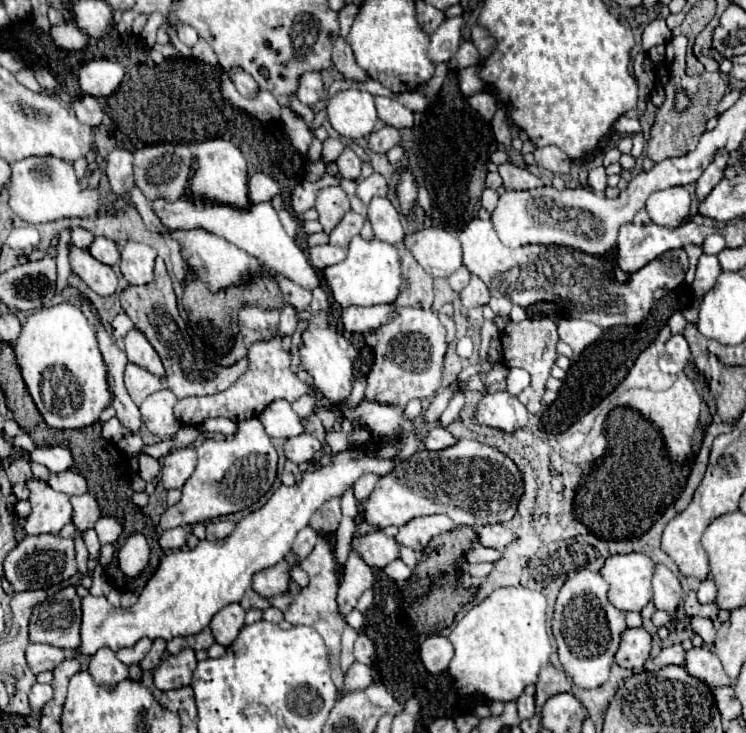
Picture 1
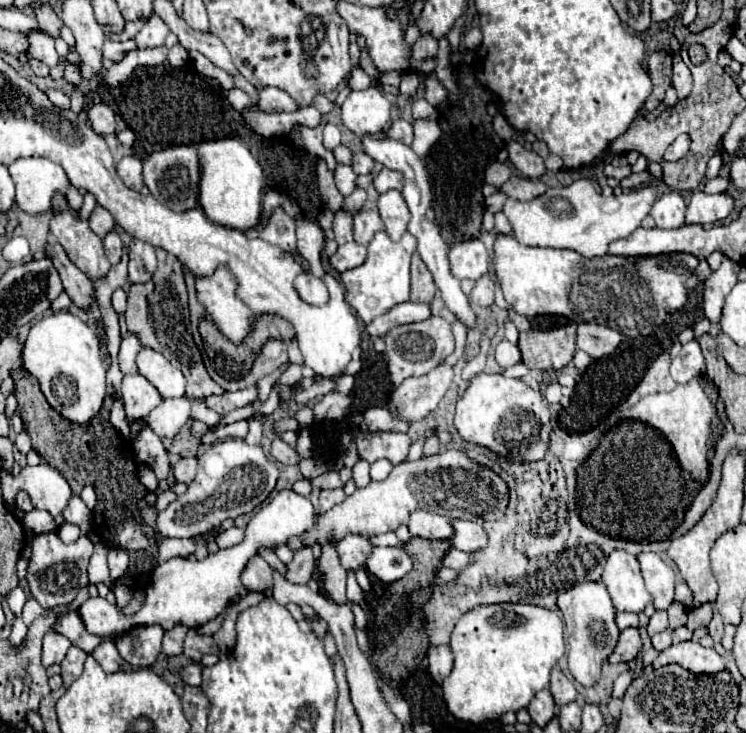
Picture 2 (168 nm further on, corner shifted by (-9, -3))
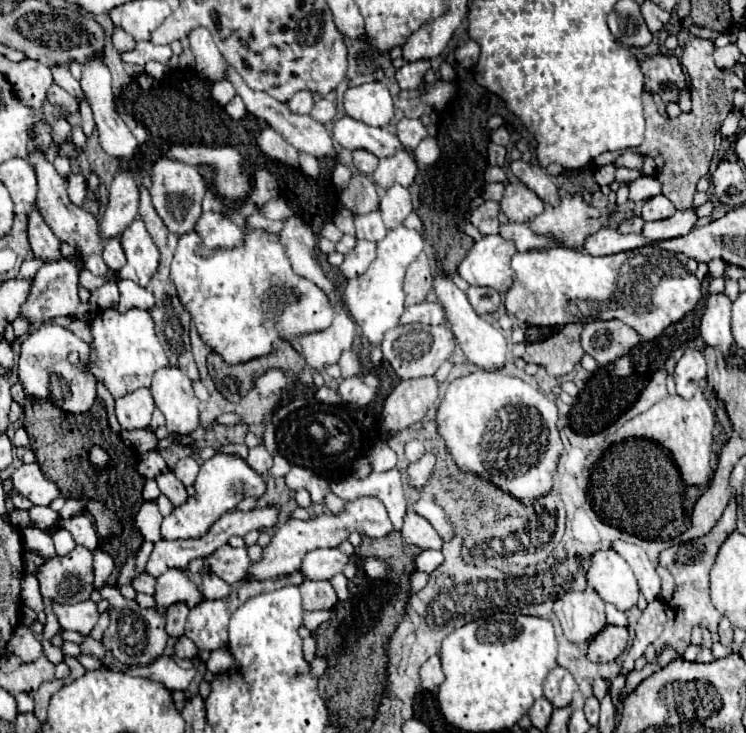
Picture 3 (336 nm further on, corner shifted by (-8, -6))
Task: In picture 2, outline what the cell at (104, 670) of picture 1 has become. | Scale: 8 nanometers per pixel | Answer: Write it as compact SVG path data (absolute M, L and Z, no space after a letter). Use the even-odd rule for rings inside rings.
M103 641L95 647L95 651L91 653L95 657L95 661L103 667L103 671L107 673L117 673L121 671L121 665L123 665L123 659L115 647L115 643L111 641Z

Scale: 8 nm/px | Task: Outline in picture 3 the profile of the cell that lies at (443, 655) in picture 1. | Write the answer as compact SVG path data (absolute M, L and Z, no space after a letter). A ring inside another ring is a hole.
M430 656L422 670L420 670L420 682L422 682L422 688L436 694L440 684L444 682L444 672L442 672L442 666L440 666L440 658L438 656Z

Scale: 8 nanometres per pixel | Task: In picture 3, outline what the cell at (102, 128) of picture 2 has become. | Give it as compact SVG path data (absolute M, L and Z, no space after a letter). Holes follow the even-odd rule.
M92 56L84 66L82 66L82 90L88 96L88 102L92 106L94 112L94 120L96 120L96 128L100 134L100 144L102 148L116 156L116 158L124 158L124 160L132 160L138 156L140 144L138 140L132 136L132 132L128 130L128 126L124 124L124 120L116 114L114 110L114 100L112 100L112 78L110 78L110 70L108 66L102 62L102 56Z

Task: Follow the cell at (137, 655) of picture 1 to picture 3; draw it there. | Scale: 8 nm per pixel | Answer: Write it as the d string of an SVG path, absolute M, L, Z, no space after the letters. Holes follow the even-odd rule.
M104 586L100 594L104 600L108 600L108 612L110 612L110 626L106 628L102 638L106 650L110 650L116 660L128 666L146 666L156 658L160 658L168 642L168 634L164 630L166 618L158 614L156 608L140 608L136 600L122 598L118 588Z

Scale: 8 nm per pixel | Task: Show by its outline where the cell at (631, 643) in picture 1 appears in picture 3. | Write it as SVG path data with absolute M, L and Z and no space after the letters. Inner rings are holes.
M606 624L606 630L602 630L598 638L592 638L588 642L586 656L590 658L590 662L612 662L624 652L626 642L628 642L626 628Z

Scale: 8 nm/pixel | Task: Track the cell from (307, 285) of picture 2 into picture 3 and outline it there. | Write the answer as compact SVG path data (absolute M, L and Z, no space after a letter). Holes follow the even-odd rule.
M256 228L246 234L242 246L214 250L210 256L200 256L200 246L202 238L196 230L178 238L170 282L204 344L220 354L226 364L266 356L276 340L292 342L302 334L330 326L334 316L328 296L314 282L294 274L280 234Z

